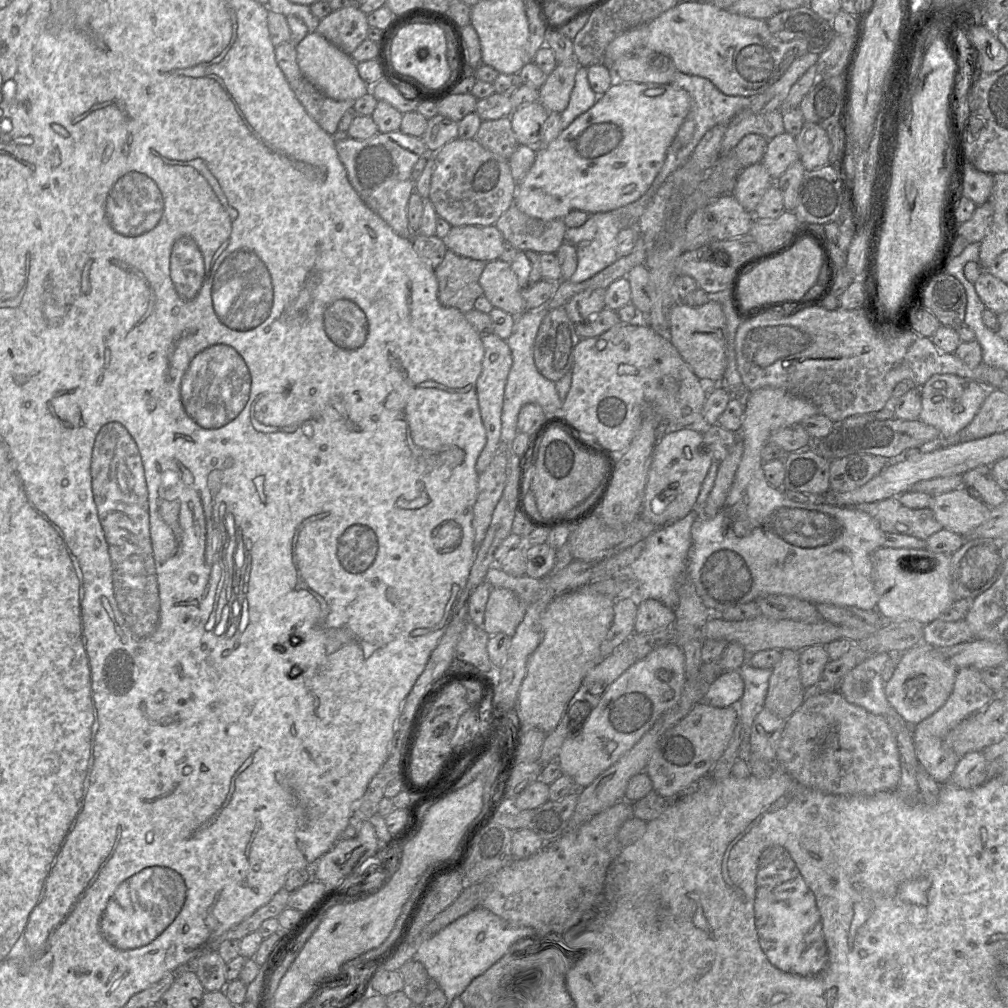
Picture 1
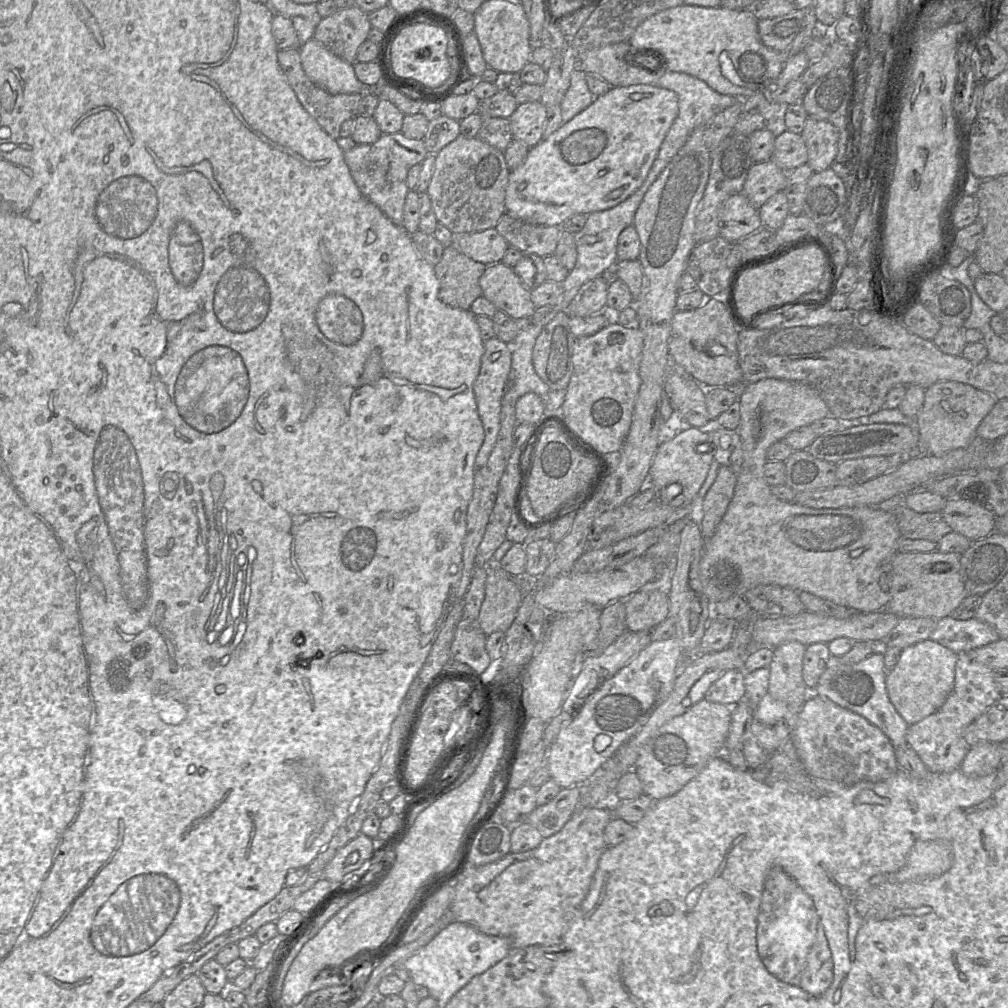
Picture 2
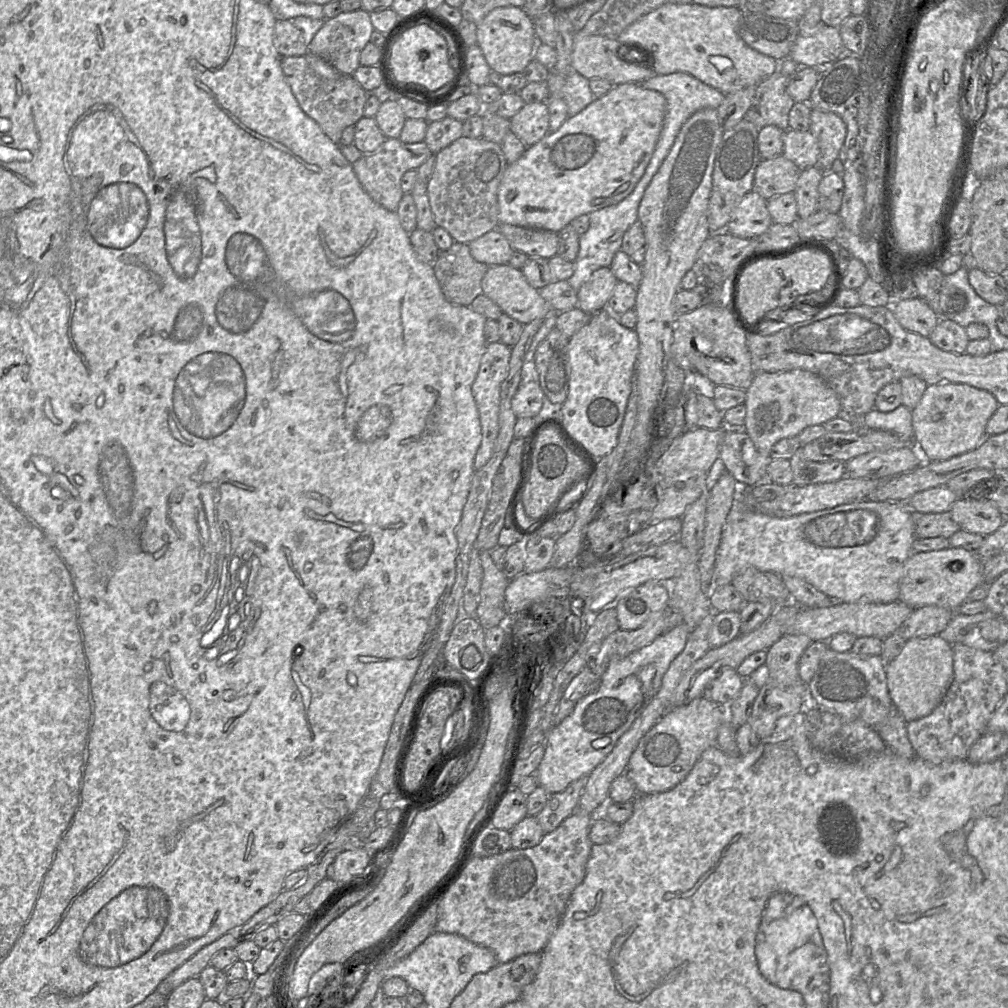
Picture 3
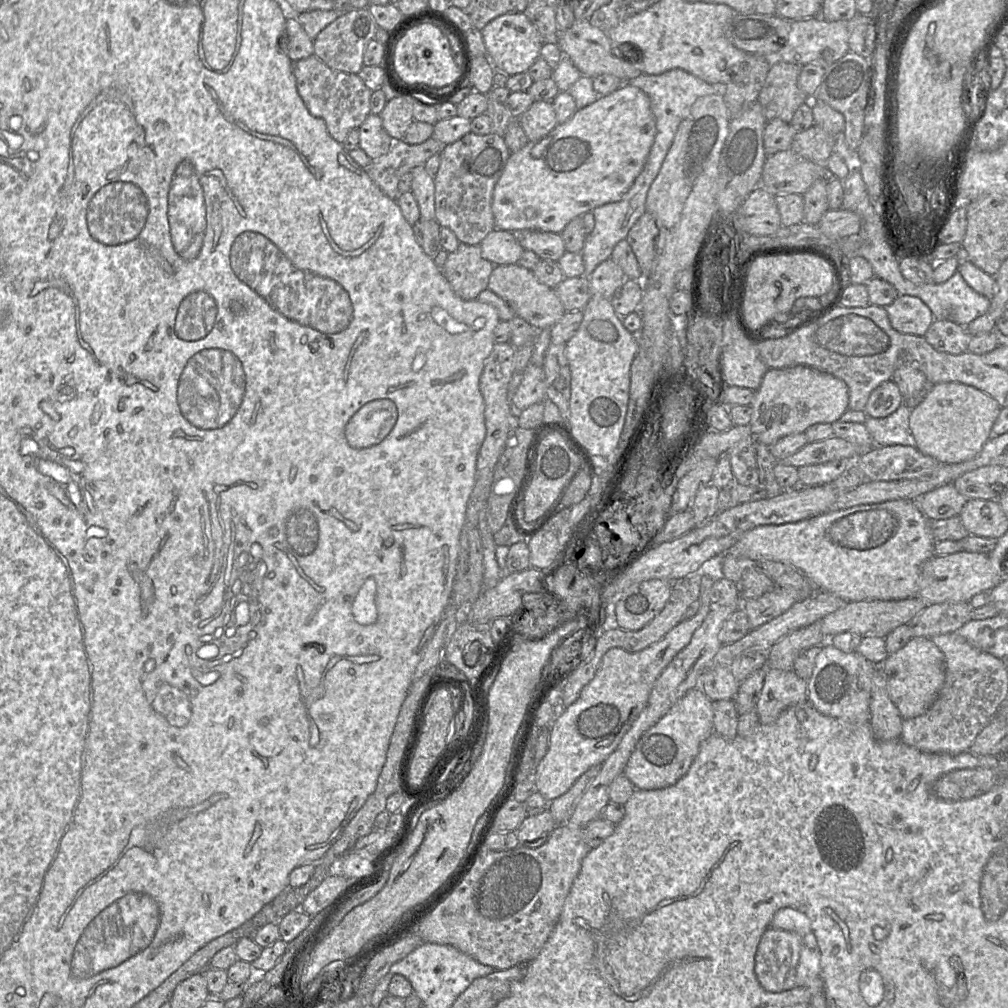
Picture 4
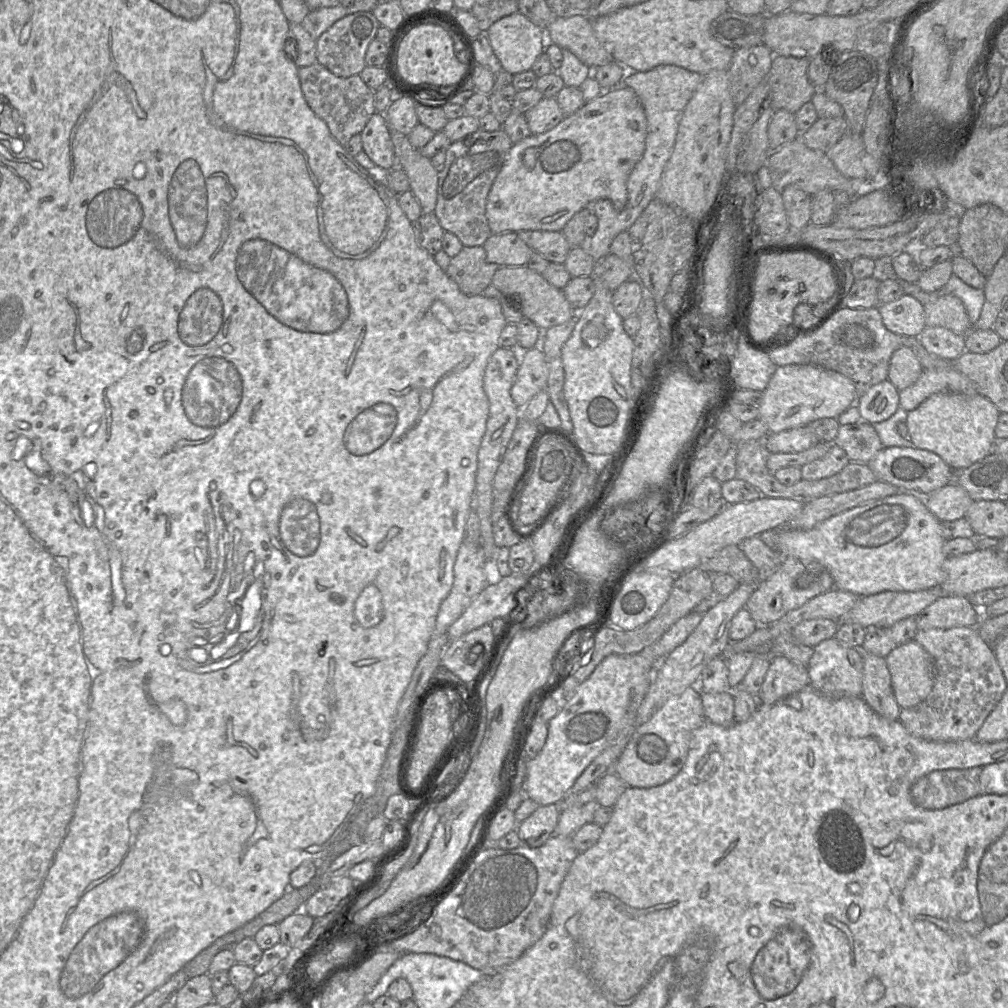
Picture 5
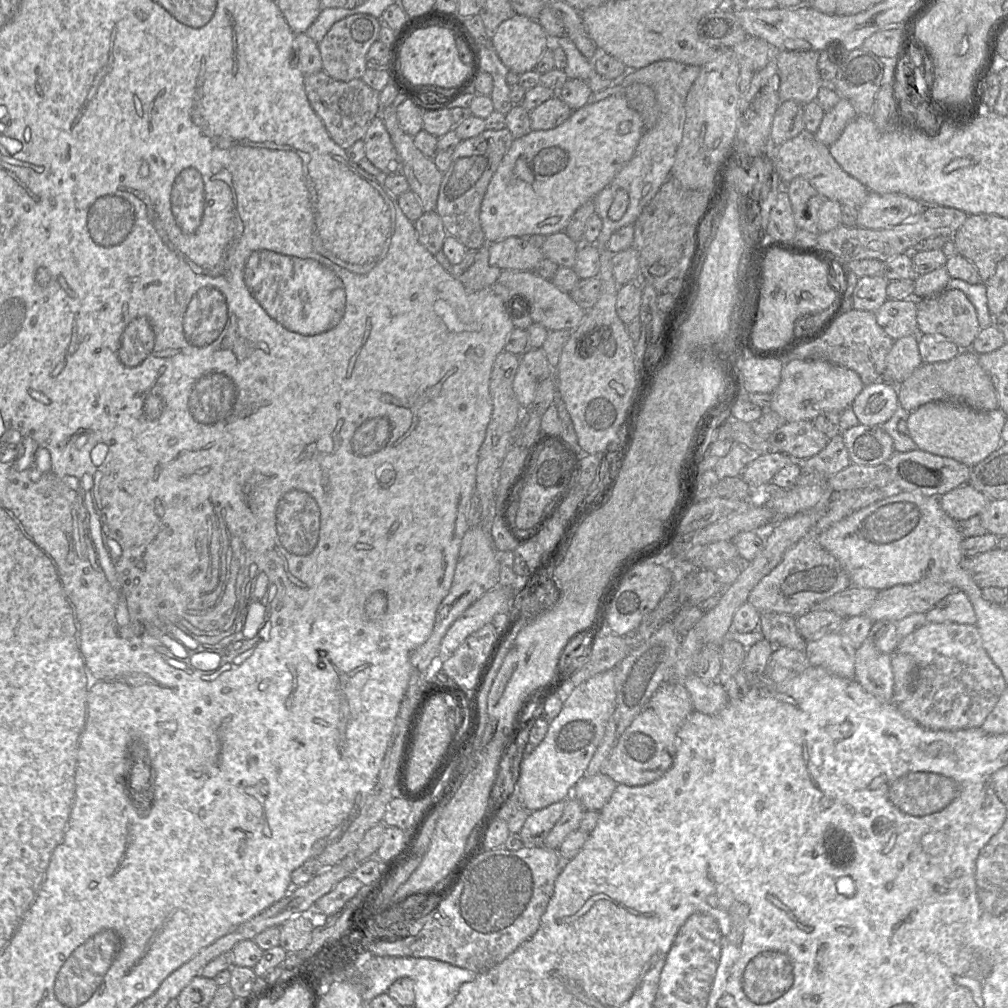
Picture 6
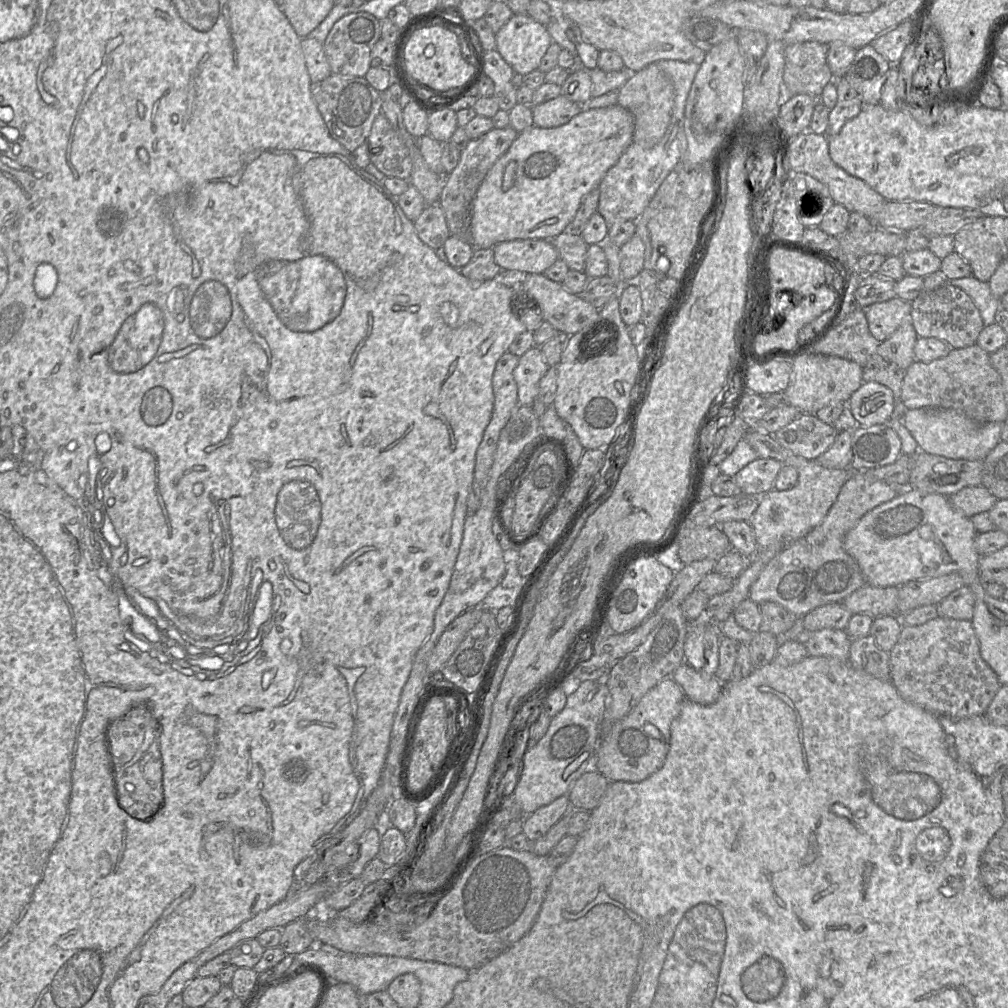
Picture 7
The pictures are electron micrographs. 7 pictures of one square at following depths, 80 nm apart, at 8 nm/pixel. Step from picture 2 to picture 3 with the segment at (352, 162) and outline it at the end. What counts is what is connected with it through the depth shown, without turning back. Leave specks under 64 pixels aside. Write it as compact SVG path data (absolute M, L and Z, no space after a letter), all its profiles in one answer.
M386 138L377 150L364 153L360 159L352 163L352 166L368 195L387 210L397 212L404 194L401 188L402 176L409 170L417 170L432 154L425 141L405 143L399 138Z

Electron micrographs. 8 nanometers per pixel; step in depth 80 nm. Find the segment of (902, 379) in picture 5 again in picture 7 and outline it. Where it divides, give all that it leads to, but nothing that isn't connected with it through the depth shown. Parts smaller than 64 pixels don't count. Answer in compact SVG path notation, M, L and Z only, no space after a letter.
M910 317L887 340L879 344L877 353L886 361L907 370L915 361L914 346L917 339Z

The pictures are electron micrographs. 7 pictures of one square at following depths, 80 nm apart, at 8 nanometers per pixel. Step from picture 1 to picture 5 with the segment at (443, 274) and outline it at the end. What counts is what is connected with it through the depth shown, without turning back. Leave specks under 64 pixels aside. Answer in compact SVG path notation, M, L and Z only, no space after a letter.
M483 246L463 247L451 258L446 270L448 276L466 295L478 295L492 284L495 272L501 266L489 263Z

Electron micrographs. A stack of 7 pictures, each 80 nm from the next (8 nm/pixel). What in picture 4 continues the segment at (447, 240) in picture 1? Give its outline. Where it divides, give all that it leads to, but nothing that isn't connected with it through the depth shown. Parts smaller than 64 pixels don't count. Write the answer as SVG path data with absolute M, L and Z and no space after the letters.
M494 229L480 243L482 257L493 264L517 264L524 248L513 232Z

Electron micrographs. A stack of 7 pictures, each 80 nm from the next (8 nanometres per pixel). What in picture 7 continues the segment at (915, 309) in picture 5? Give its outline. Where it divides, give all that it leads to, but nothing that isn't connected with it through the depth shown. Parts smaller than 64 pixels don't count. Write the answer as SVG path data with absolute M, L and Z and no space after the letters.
M895 297L885 302L871 304L863 310L869 331L881 343L887 340L905 319L911 317L911 302Z

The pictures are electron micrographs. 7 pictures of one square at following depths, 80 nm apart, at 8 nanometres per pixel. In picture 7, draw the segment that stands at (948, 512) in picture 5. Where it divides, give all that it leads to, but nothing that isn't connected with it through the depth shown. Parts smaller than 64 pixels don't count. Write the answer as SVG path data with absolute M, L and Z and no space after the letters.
M969 486L949 496L951 505L966 517L988 512L998 501L988 489L980 486Z

